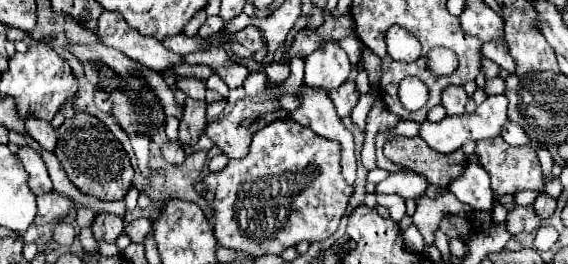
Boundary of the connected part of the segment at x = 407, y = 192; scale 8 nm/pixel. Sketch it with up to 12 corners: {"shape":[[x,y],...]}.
{"shape":[[392,173],[376,185],[382,194],[418,199],[428,181],[418,173]]}

